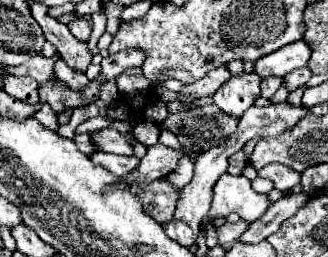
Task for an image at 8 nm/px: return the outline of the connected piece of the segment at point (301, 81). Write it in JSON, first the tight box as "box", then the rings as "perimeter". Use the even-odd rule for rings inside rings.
{"box":[283,67,311,91],"perimeter":[[[301,67],[301,69],[295,69],[295,71],[291,71],[291,75],[287,75],[287,77],[283,77],[283,83],[287,83],[287,87],[291,89],[291,91],[295,91],[297,87],[301,87],[301,85],[305,85],[309,79],[311,79],[311,69],[309,67]]]}

